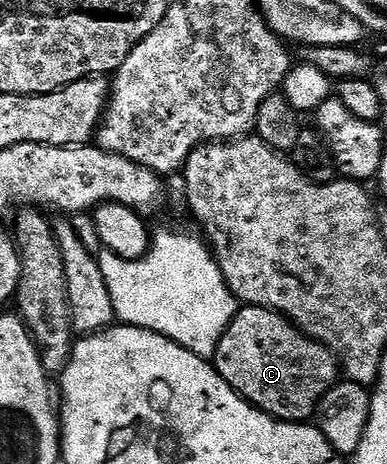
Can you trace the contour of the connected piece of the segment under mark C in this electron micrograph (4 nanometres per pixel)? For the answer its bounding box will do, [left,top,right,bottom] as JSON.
[213,306,341,422]

